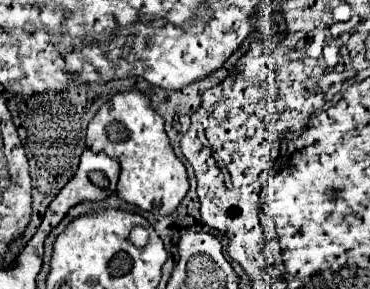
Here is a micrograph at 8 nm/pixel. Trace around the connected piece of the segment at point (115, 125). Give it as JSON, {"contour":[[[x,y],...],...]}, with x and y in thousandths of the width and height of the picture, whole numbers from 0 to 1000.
{"contour":[[[368,304],[314,325],[238,429],[232,512],[249,526],[281,526],[324,567],[324,616],[314,671],[346,706],[362,706],[395,734],[449,747],[465,740],[514,637],[497,567],[465,526],[454,471],[443,457],[443,415],[405,374],[405,346]]]}

